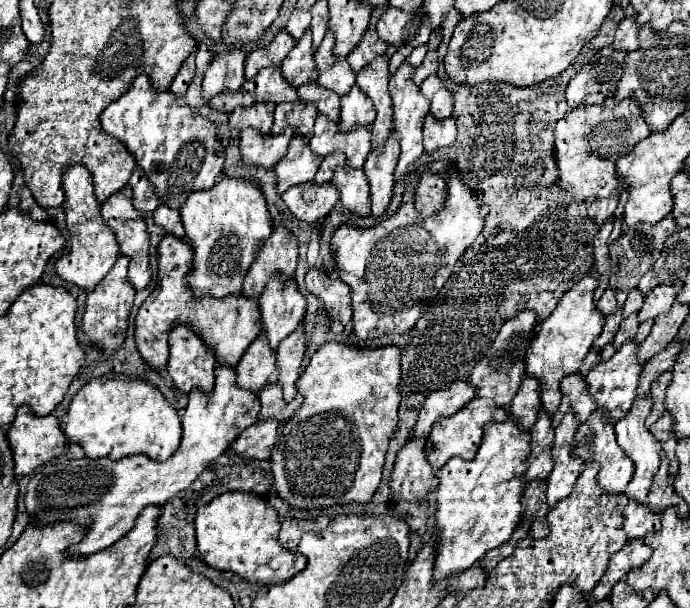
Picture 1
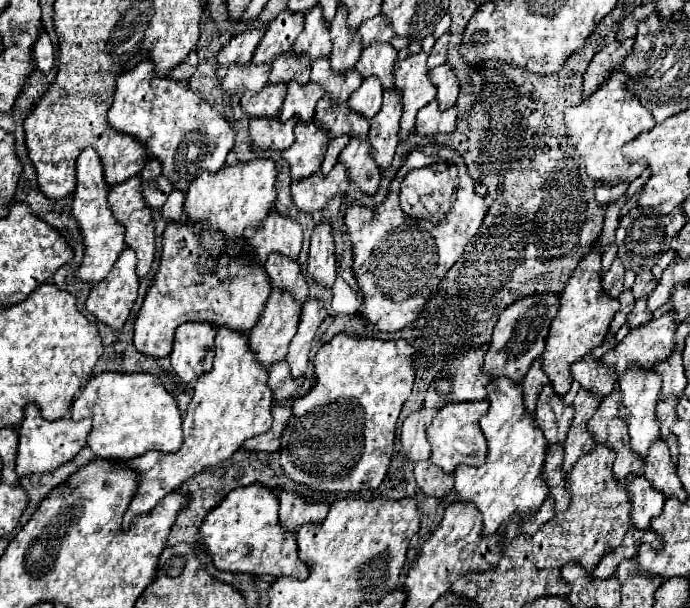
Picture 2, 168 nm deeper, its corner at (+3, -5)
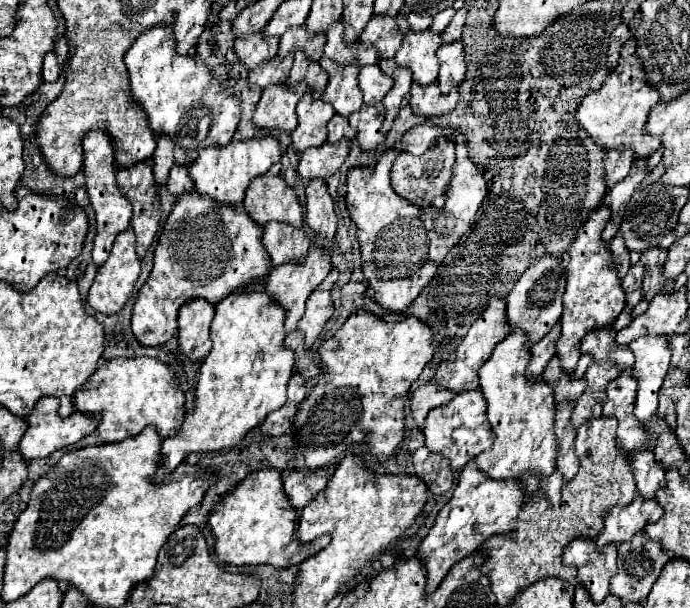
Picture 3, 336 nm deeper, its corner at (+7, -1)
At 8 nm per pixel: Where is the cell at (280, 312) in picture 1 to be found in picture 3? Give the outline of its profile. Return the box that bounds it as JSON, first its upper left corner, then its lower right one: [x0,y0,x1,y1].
[263,221,311,267]

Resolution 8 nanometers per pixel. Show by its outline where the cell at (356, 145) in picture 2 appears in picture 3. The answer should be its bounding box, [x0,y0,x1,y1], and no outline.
[349,103,385,153]

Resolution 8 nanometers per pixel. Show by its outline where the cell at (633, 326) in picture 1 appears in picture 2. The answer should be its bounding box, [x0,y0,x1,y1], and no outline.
[627,297,651,331]

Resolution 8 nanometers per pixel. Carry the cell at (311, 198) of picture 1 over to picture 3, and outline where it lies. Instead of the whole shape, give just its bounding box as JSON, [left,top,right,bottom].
[299,141,349,181]

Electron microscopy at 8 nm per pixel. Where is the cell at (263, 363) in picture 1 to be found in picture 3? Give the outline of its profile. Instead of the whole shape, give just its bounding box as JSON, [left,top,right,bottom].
[267,247,333,333]

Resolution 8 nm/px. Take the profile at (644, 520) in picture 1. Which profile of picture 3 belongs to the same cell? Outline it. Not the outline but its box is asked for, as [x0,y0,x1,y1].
[631,451,665,497]

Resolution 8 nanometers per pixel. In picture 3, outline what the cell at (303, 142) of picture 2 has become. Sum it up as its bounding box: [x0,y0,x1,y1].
[291,89,335,153]

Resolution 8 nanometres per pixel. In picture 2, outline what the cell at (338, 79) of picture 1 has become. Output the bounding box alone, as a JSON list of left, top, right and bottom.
[329,7,361,73]

